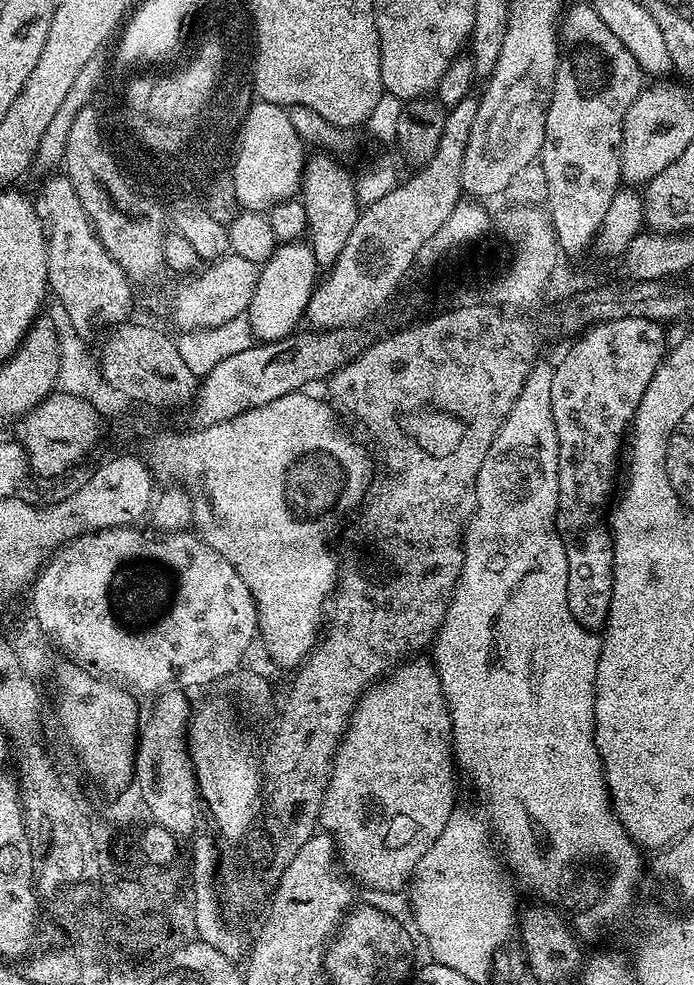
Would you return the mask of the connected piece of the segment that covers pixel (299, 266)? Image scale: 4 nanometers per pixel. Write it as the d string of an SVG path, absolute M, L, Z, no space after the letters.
M284 242L260 268L258 286L254 286L254 298L250 298L248 321L257 341L285 340L297 331L296 323L307 313L308 303L318 283L316 259L308 242Z

